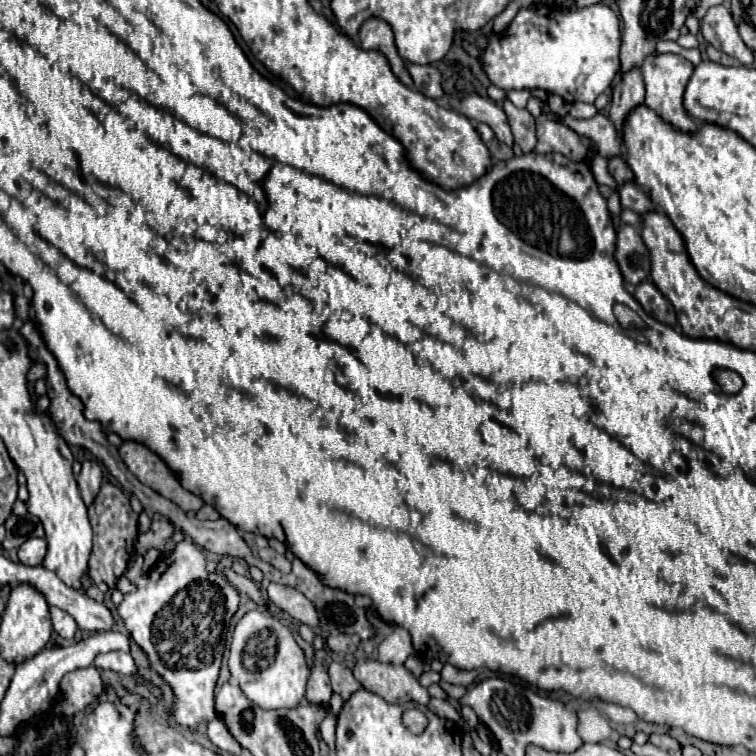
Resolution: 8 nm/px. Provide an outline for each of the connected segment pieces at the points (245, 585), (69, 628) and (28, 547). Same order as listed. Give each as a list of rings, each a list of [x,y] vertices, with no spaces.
[[[225,570],[225,576],[227,576],[227,580],[231,580],[231,584],[243,594],[247,594],[257,606],[269,606],[269,602],[261,596],[261,592],[259,592],[259,586],[251,580],[251,578],[245,578],[245,576],[239,576],[239,574],[235,574],[233,570]]]
[[[51,606],[51,620],[53,620],[53,628],[55,628],[55,632],[57,632],[61,638],[73,640],[75,630],[77,630],[77,624],[75,624],[75,620],[73,620],[67,612],[63,612],[61,608]]]
[[[35,538],[35,540],[27,540],[21,548],[19,548],[19,560],[25,566],[41,566],[43,558],[47,554],[47,542],[43,538]]]

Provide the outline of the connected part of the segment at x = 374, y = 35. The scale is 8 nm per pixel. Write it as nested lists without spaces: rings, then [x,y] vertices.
[[[379,18],[367,20],[361,26],[361,30],[359,30],[359,46],[363,50],[377,50],[377,52],[381,52],[389,60],[389,66],[391,66],[393,74],[405,86],[409,86],[409,88],[413,86],[411,84],[411,76],[409,76],[409,72],[405,68],[405,62],[397,54],[397,48],[395,48],[395,42],[393,42],[393,32],[391,32],[387,22],[383,22]]]

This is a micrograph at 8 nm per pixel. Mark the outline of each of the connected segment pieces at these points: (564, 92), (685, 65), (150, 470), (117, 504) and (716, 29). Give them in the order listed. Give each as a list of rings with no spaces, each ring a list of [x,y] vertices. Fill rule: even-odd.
[[[539,4],[521,8],[505,32],[491,36],[489,46],[483,52],[483,70],[489,80],[503,90],[543,88],[549,94],[561,96],[565,102],[595,102],[595,98],[611,86],[615,74],[619,72],[619,46],[619,18],[609,6],[593,4],[571,12],[561,10],[559,6]]]
[[[649,54],[643,60],[643,80],[645,80],[645,88],[647,88],[647,96],[645,96],[645,104],[655,110],[665,122],[673,124],[675,128],[683,130],[683,132],[695,132],[697,130],[697,120],[691,118],[687,114],[687,110],[683,108],[683,94],[685,94],[685,86],[695,70],[695,66],[677,54]]]
[[[129,440],[129,442],[123,442],[123,446],[119,448],[119,454],[127,464],[127,468],[143,484],[153,488],[161,496],[169,498],[171,502],[179,504],[179,508],[183,508],[185,512],[197,512],[203,508],[205,502],[199,496],[185,490],[177,480],[177,476],[169,470],[169,466],[147,446]]]
[[[105,482],[89,506],[89,520],[93,526],[93,548],[89,558],[89,578],[99,584],[105,582],[109,590],[115,588],[117,578],[127,570],[133,556],[133,540],[137,536],[137,514],[133,512],[129,498],[123,490],[111,482]]]
[[[713,6],[701,20],[701,34],[717,50],[733,56],[743,66],[753,66],[753,52],[741,40],[731,12],[725,6]]]

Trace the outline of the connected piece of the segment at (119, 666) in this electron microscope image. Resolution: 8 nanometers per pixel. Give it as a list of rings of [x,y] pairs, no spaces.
[[[107,652],[107,654],[99,654],[93,664],[97,668],[105,668],[105,670],[115,670],[119,674],[131,674],[135,672],[135,662],[127,652]]]

